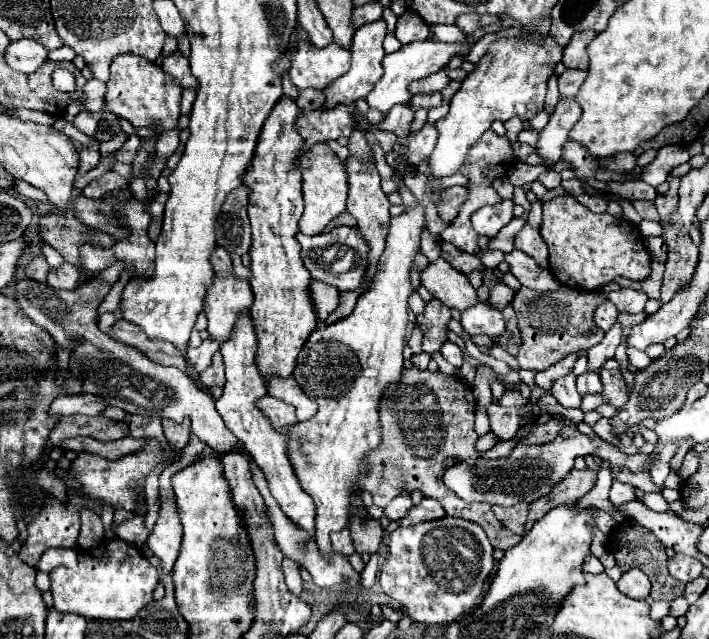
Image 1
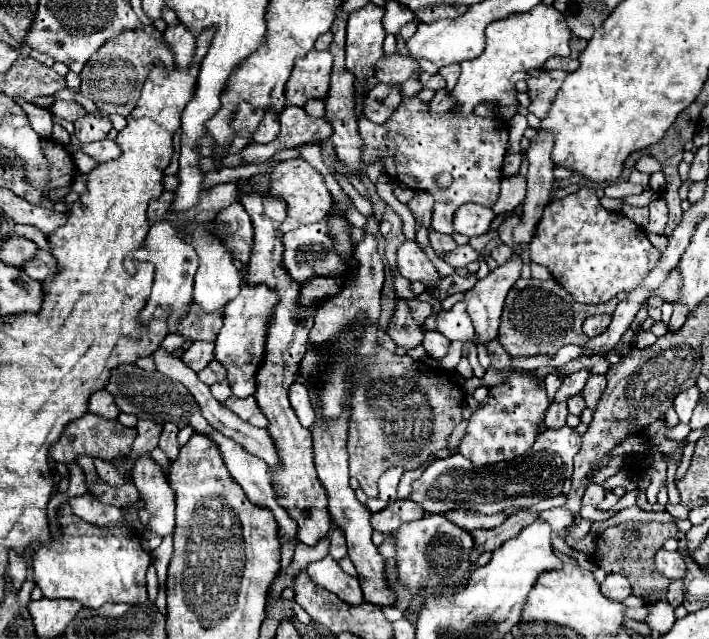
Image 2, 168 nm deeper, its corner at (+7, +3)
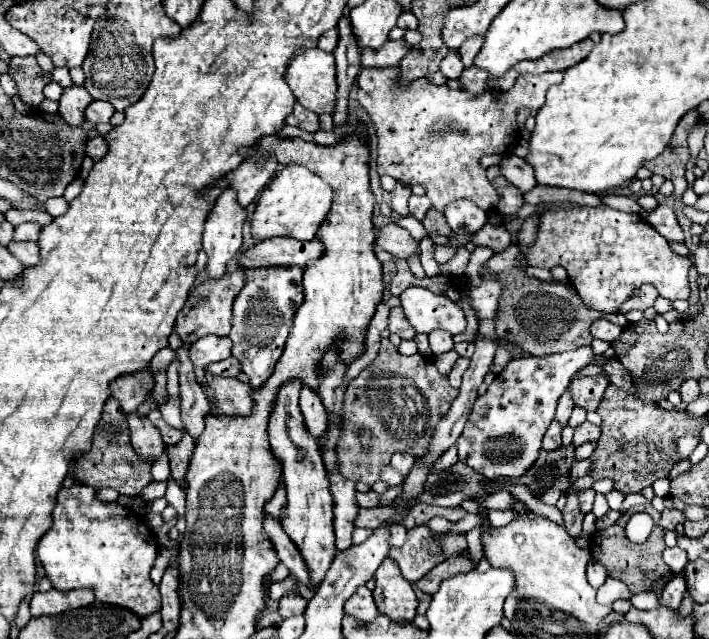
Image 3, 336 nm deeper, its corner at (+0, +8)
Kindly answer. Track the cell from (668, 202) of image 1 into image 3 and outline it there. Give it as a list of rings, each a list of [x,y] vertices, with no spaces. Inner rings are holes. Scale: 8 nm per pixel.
[[[659,204],[649,216],[647,216],[647,222],[661,234],[665,236],[667,240],[673,240],[673,242],[683,242],[683,230],[675,218],[675,212],[669,204]]]

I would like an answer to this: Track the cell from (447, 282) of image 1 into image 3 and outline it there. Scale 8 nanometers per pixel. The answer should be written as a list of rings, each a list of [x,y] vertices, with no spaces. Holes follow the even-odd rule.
[[[387,224],[383,226],[379,232],[377,232],[377,240],[375,240],[383,250],[387,250],[389,254],[397,256],[397,258],[403,258],[403,260],[409,260],[411,256],[417,256],[419,252],[419,242],[413,240],[413,236],[397,226],[397,224]]]

